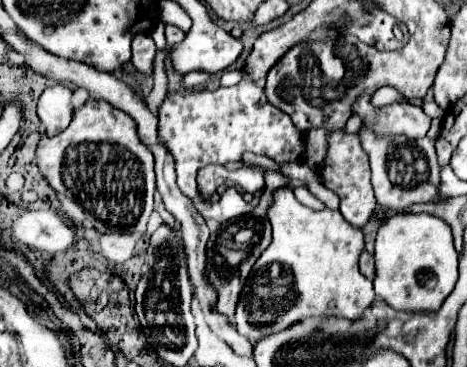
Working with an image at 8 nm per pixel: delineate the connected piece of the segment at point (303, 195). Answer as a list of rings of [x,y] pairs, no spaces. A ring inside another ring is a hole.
[[[297,187],[297,189],[293,189],[293,193],[295,193],[295,197],[299,199],[299,203],[303,203],[305,207],[311,207],[311,209],[315,209],[315,211],[321,211],[325,205],[309,191],[309,189],[305,189],[305,187]]]

